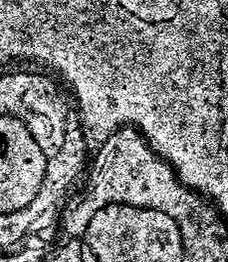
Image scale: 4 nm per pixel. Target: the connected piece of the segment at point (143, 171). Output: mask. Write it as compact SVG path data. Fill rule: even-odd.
M122 126L101 142L104 143L97 150L95 147L90 158L90 169L83 187L88 194L88 202L76 210L80 218L90 218L94 212L102 212L102 208L107 206L118 206L118 200L126 200L126 206L146 206L153 210L164 204L170 194L170 178L173 177L170 176L171 170L162 166L162 157L154 160L154 156L150 156L153 149L137 127Z

